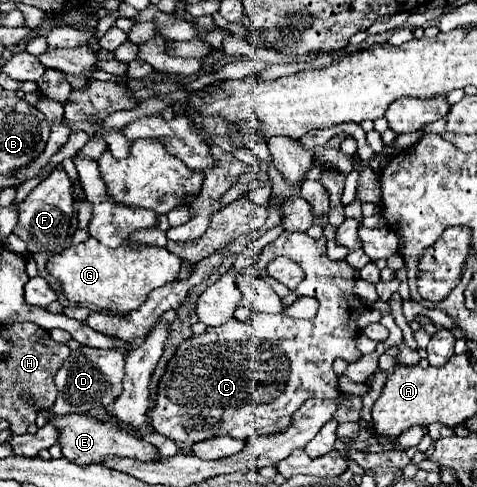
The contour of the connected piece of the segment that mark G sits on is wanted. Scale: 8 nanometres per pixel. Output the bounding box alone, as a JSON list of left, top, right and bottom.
[47,237,181,315]

